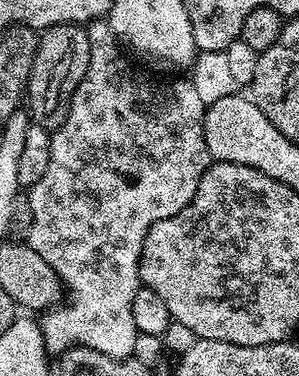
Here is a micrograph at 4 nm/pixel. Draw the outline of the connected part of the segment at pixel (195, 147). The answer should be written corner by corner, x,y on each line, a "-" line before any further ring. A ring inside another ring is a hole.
107,19
93,20
87,25
88,37
90,38
90,66
86,66
86,74
83,82
74,90
74,98
70,102
70,114
66,122
62,122
60,128
52,132
52,145
50,146
50,166
46,166
46,174
38,178
34,187
27,189
26,195
30,202
30,214
32,225
27,243
60,276
65,289
72,296
72,304
61,303
59,306
45,311
44,320
39,321
40,329
46,342
46,350
53,357
59,358
70,348
89,348
98,350
98,354
106,354
115,360
126,360
133,355
135,340
137,338
136,327
134,326
134,294
141,288
140,283
140,255
142,246
146,242
146,234
154,222
162,222
162,218
170,218
178,214
194,198
194,190
198,190
198,182
202,174
207,170
208,165
213,163
213,158
206,150
206,138
204,137
204,109
206,105
202,98
198,98
198,90
194,90
191,79
168,80
163,84
160,80
151,80
140,72
132,69
132,64
127,60
125,49
119,40
116,39
114,30
109,26

